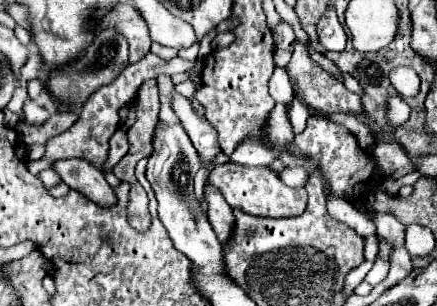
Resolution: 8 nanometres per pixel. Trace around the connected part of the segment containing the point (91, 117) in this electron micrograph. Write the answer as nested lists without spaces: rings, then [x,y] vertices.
[[[147,53],[141,61],[137,63],[131,63],[125,67],[125,71],[121,71],[121,75],[107,87],[101,87],[97,89],[85,103],[85,107],[81,109],[79,113],[79,121],[67,129],[65,133],[53,137],[47,141],[45,145],[45,155],[43,159],[39,161],[29,161],[27,167],[33,175],[39,175],[43,169],[49,169],[53,161],[57,159],[71,159],[71,157],[81,157],[81,159],[87,159],[89,163],[93,163],[95,167],[101,167],[105,157],[107,157],[107,151],[109,151],[109,139],[111,135],[117,131],[117,123],[119,123],[119,115],[117,111],[121,109],[121,103],[129,103],[133,97],[135,97],[135,89],[145,81],[145,79],[151,79],[151,77],[157,77],[160,74],[173,75],[173,73],[183,73],[187,69],[191,69],[195,64],[195,61],[189,61],[181,59],[176,56],[175,59],[171,59],[169,63],[159,59],[157,55],[153,53]]]

